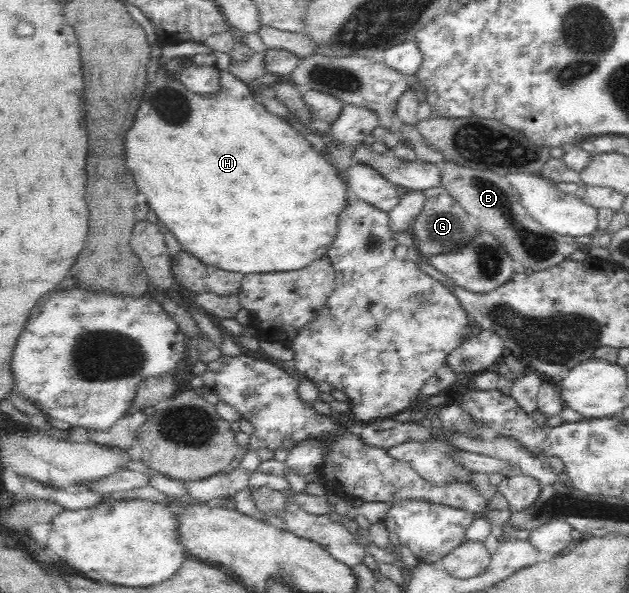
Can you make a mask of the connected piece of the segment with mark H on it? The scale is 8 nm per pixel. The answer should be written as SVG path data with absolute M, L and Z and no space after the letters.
M183 45L162 46L162 55L155 71L155 78L143 89L133 125L125 133L125 167L128 169L129 175L135 180L140 199L147 203L147 207L153 210L153 213L158 217L158 221L161 221L175 236L183 252L194 255L205 265L215 266L226 272L245 275L293 271L293 269L303 269L305 265L313 263L316 259L321 259L329 245L331 245L331 241L337 235L337 215L345 207L345 201L347 201L349 189L347 189L344 176L325 160L323 153L311 146L305 135L295 130L285 120L273 115L261 102L257 101L254 87L237 79L228 70L219 72L219 89L215 93L199 95L189 91L176 78L174 68L171 67L170 61L175 57L173 53L181 53L181 51L183 51Z

